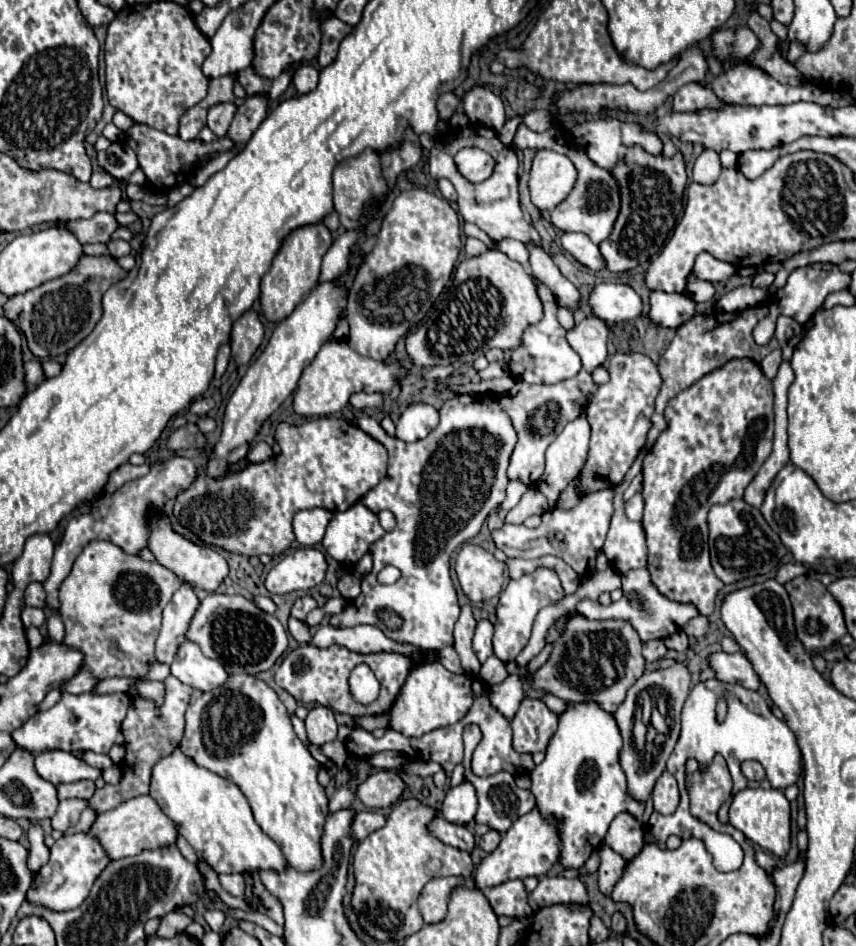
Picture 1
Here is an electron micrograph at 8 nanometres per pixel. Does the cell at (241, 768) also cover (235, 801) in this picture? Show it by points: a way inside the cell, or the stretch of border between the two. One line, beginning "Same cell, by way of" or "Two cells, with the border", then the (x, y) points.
Two cells, with the border (202, 766), (214, 772), (217, 776), (230, 780), (239, 787), (239, 790), (243, 792), (245, 798), (249, 801), (255, 822), (263, 830)

